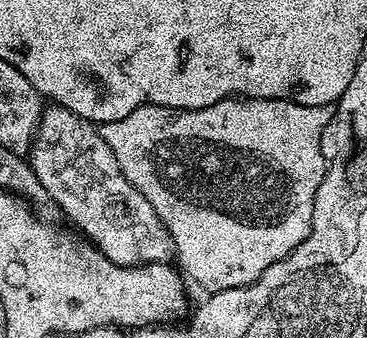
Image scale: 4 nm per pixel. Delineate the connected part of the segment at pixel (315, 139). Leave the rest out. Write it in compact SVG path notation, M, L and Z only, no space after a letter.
M229 98L222 102L214 102L214 106L200 108L197 112L185 108L167 108L157 104L143 104L138 110L126 114L126 118L99 125L99 131L107 145L114 150L114 155L118 158L118 165L122 168L122 174L146 196L147 201L157 211L158 218L168 227L169 234L171 234L175 244L175 255L178 260L180 258L181 265L179 264L179 267L189 277L192 275L202 287L208 288L209 293L214 293L253 284L263 272L270 270L270 266L274 266L274 262L289 256L312 233L314 200L326 167L326 152L324 156L324 144L320 139L323 138L324 131L327 128L329 131L333 120L334 108L330 104L326 106L302 106L295 104L293 100Z

